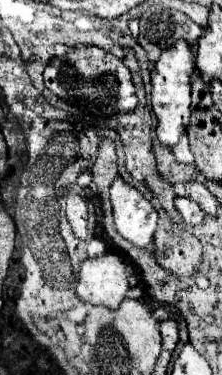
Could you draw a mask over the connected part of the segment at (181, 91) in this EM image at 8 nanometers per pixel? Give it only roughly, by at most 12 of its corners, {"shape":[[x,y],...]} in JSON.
{"shape":[[176,41],[152,69],[152,111],[166,149],[190,121],[192,49]]}

